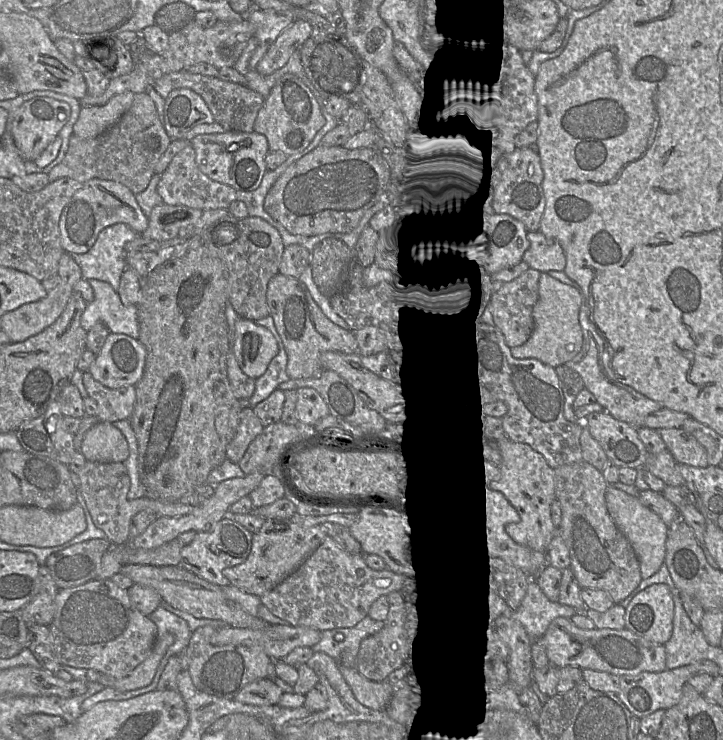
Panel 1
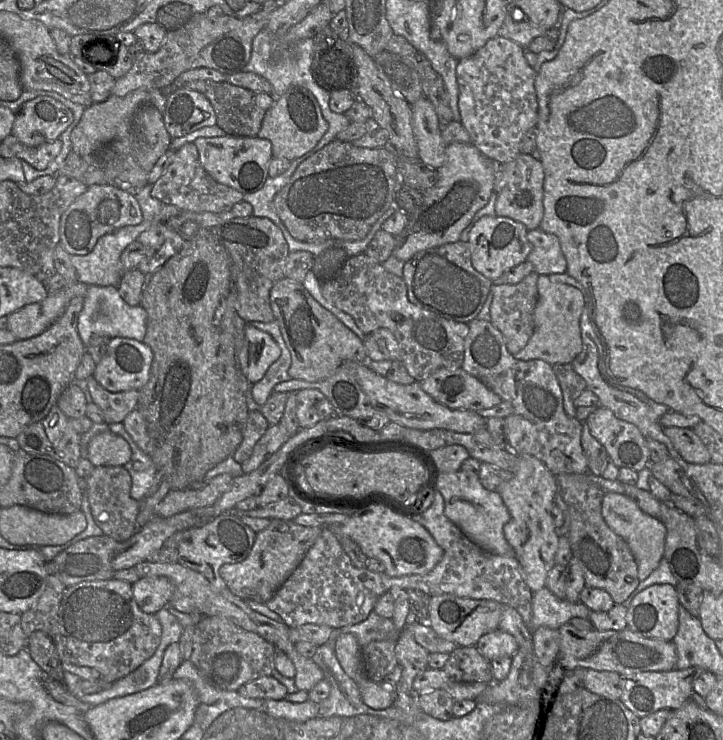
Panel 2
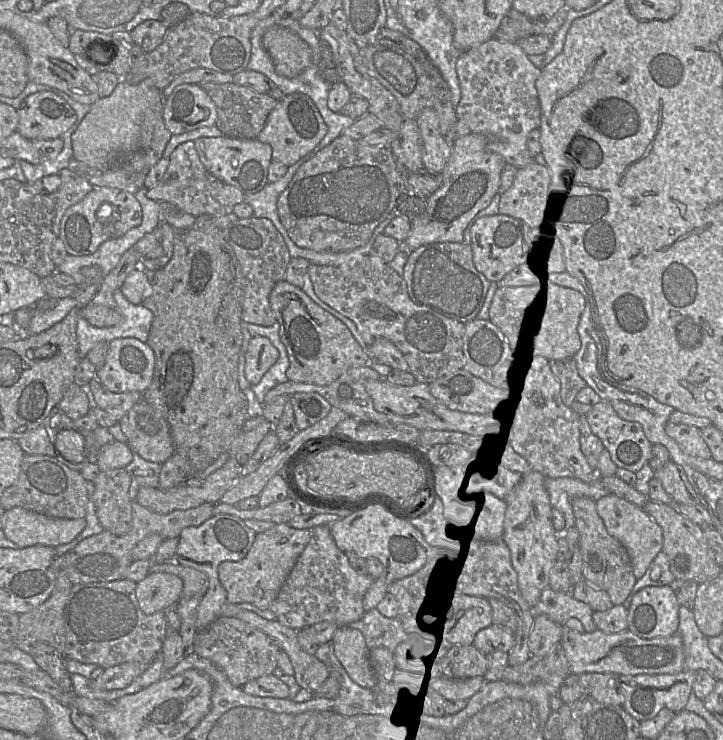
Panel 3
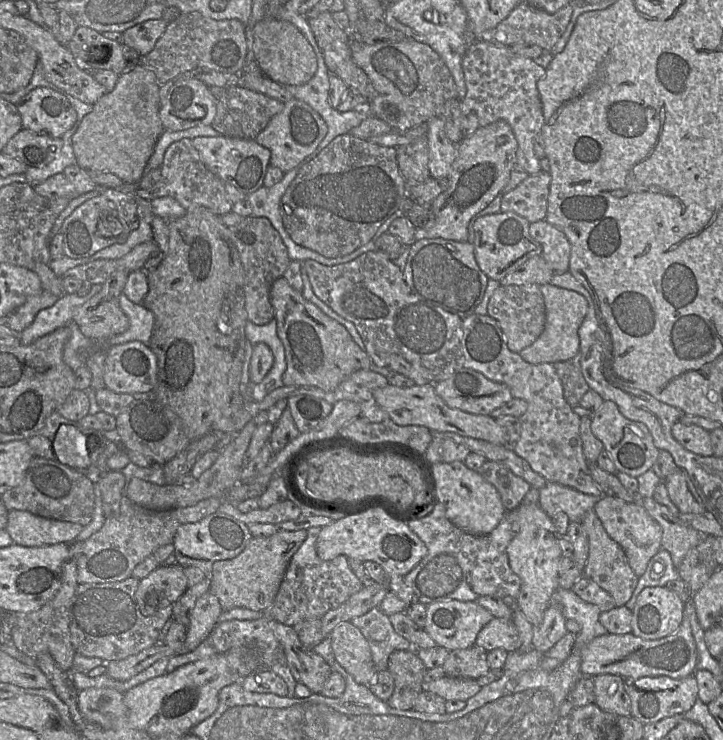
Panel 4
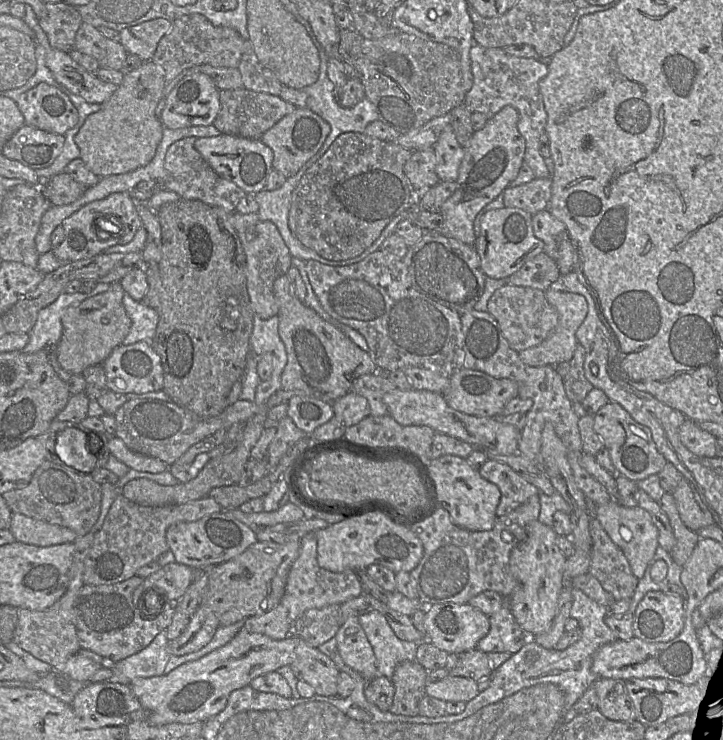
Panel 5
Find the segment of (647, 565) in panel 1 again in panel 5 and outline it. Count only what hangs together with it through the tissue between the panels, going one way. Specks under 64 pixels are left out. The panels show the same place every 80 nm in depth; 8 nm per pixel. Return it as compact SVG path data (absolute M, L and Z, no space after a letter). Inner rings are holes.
M612 499L606 504L593 506L593 515L611 540L623 551L633 574L643 576L648 562L653 558L658 544L658 529L651 515L640 506L625 507Z

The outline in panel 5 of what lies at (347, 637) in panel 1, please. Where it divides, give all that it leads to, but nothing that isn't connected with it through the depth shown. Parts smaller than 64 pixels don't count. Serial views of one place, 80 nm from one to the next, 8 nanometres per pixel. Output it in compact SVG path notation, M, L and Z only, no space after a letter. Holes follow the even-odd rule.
M372 609L358 618L374 651L378 675L391 679L400 662L416 661L418 643L400 640L379 611Z

